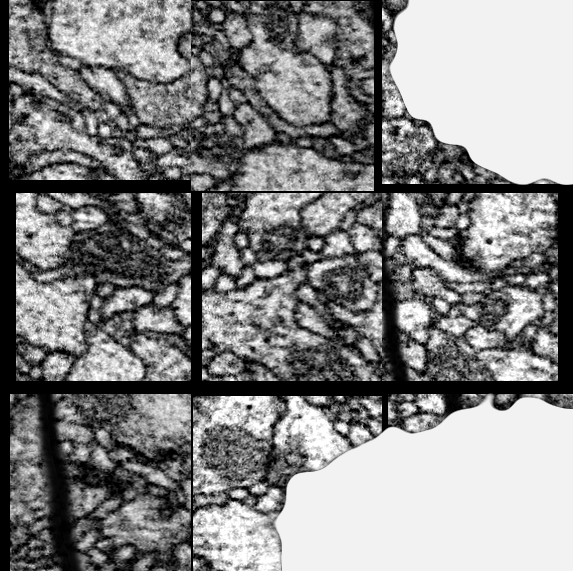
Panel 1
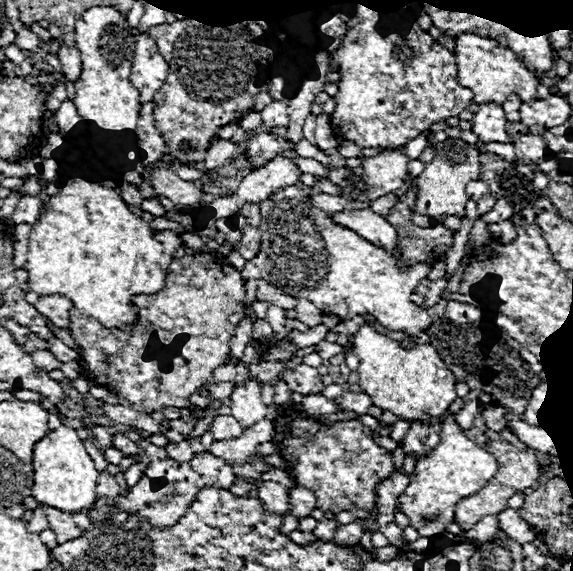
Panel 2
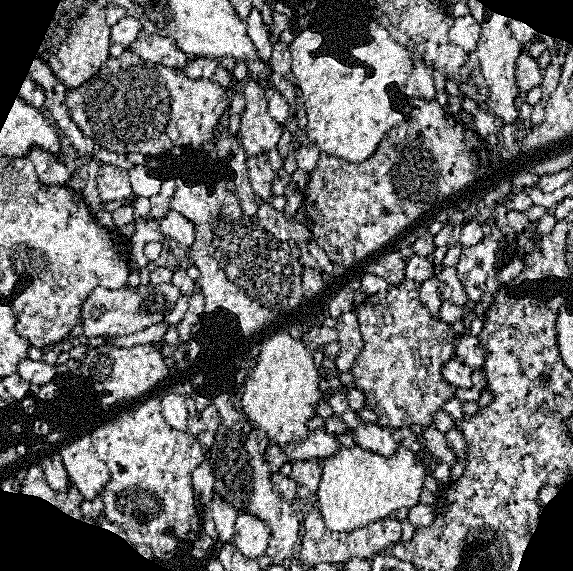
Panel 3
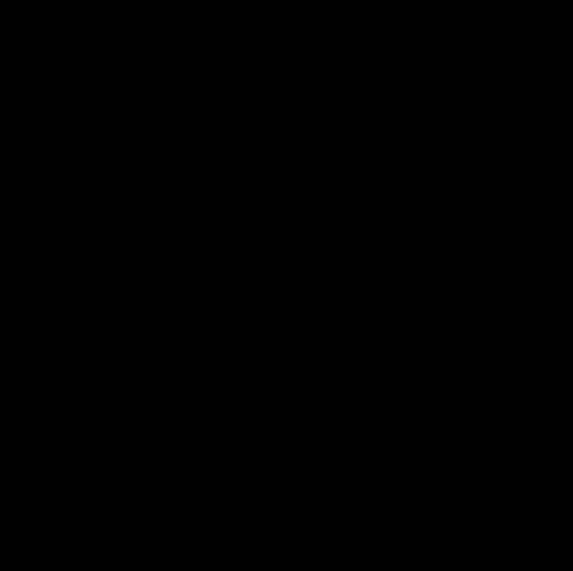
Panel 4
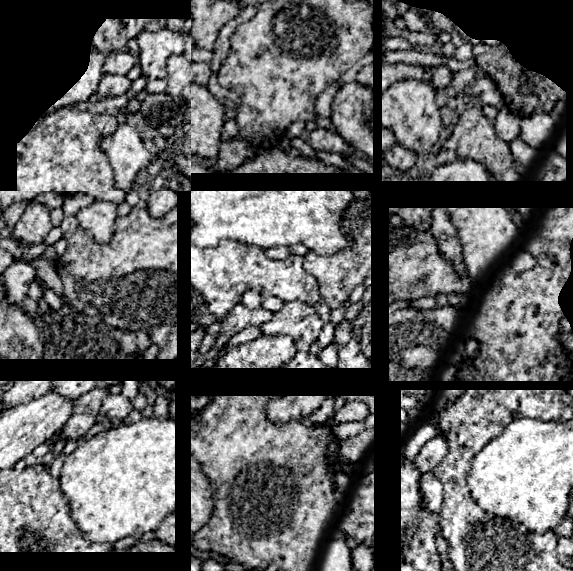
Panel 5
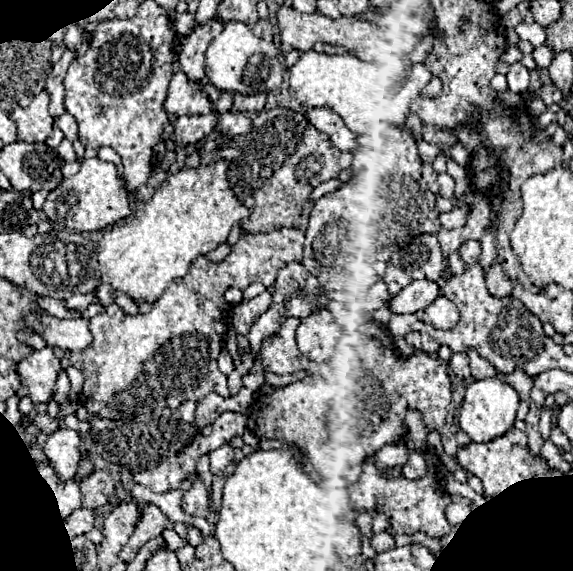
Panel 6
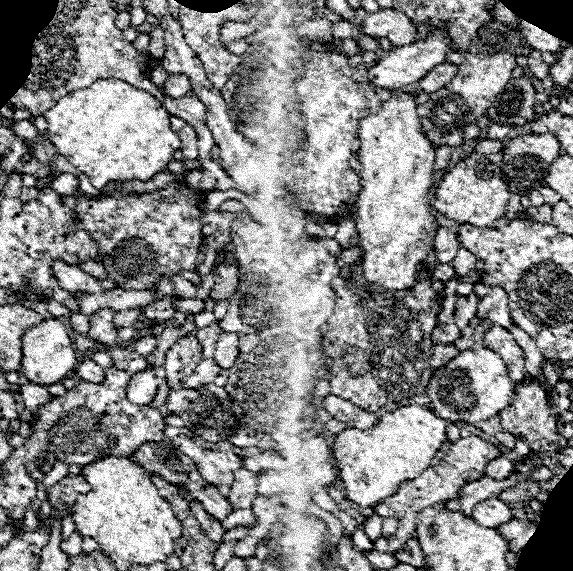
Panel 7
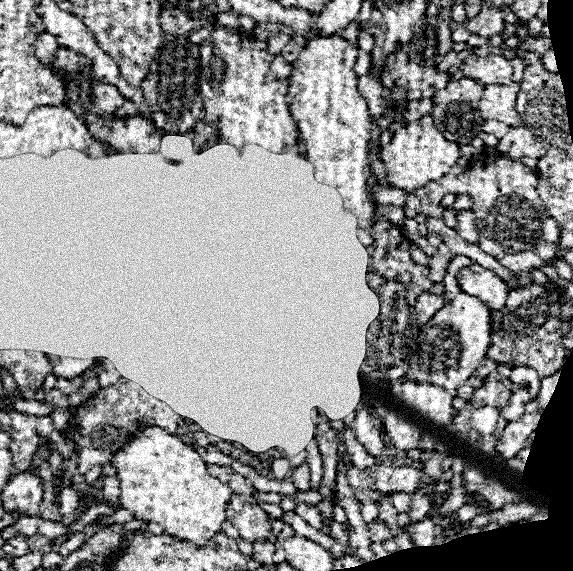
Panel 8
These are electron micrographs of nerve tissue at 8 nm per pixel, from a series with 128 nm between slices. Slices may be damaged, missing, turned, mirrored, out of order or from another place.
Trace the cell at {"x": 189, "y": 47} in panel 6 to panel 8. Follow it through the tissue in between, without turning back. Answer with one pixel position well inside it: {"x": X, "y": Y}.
{"x": 492, "y": 290}

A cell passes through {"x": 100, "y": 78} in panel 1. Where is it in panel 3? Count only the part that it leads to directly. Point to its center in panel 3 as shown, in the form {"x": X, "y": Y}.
{"x": 421, "y": 86}

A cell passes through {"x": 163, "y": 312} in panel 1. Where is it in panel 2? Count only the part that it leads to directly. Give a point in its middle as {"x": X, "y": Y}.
{"x": 496, "y": 418}

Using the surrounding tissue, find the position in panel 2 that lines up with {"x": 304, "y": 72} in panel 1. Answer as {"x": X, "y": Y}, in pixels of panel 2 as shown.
{"x": 127, "y": 122}

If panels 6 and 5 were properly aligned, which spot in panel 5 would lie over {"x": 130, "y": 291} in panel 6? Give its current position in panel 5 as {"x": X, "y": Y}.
{"x": 160, "y": 212}

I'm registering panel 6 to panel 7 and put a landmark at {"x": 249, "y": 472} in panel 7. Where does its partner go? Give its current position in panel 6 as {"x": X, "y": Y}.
{"x": 441, "y": 181}

